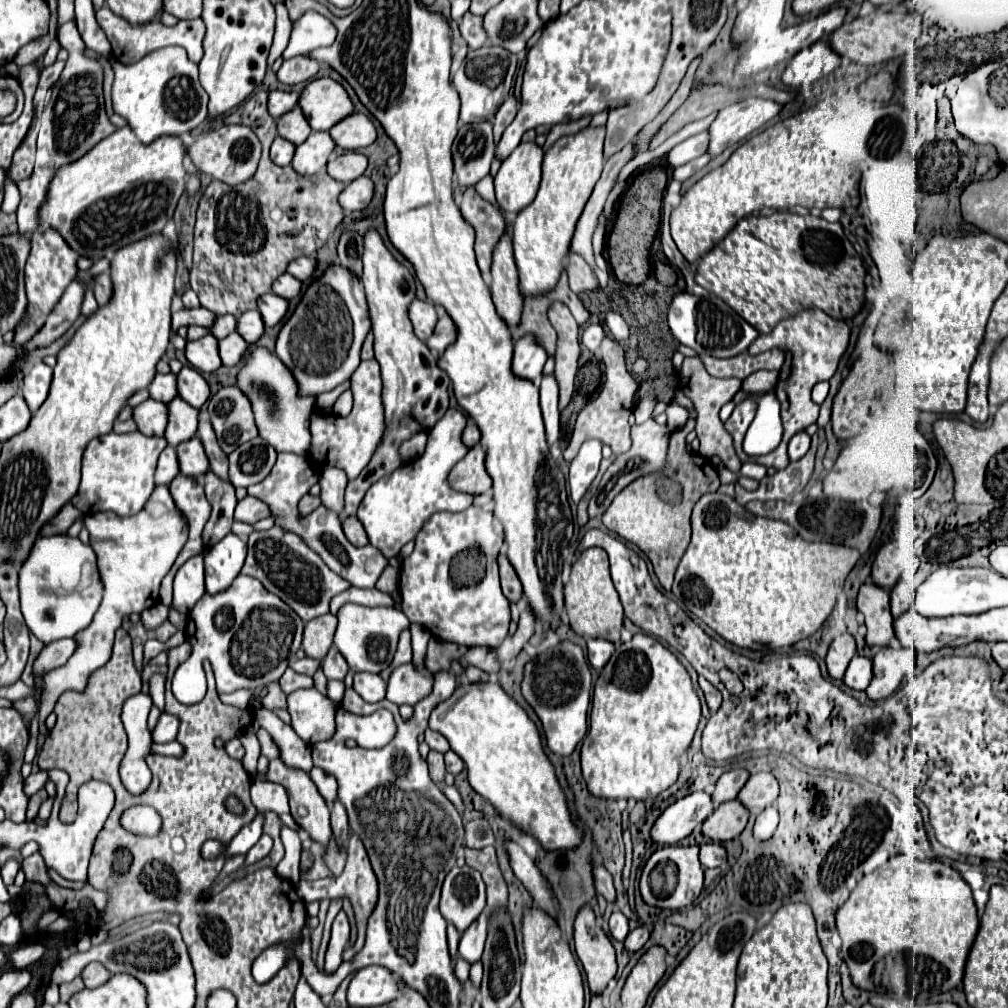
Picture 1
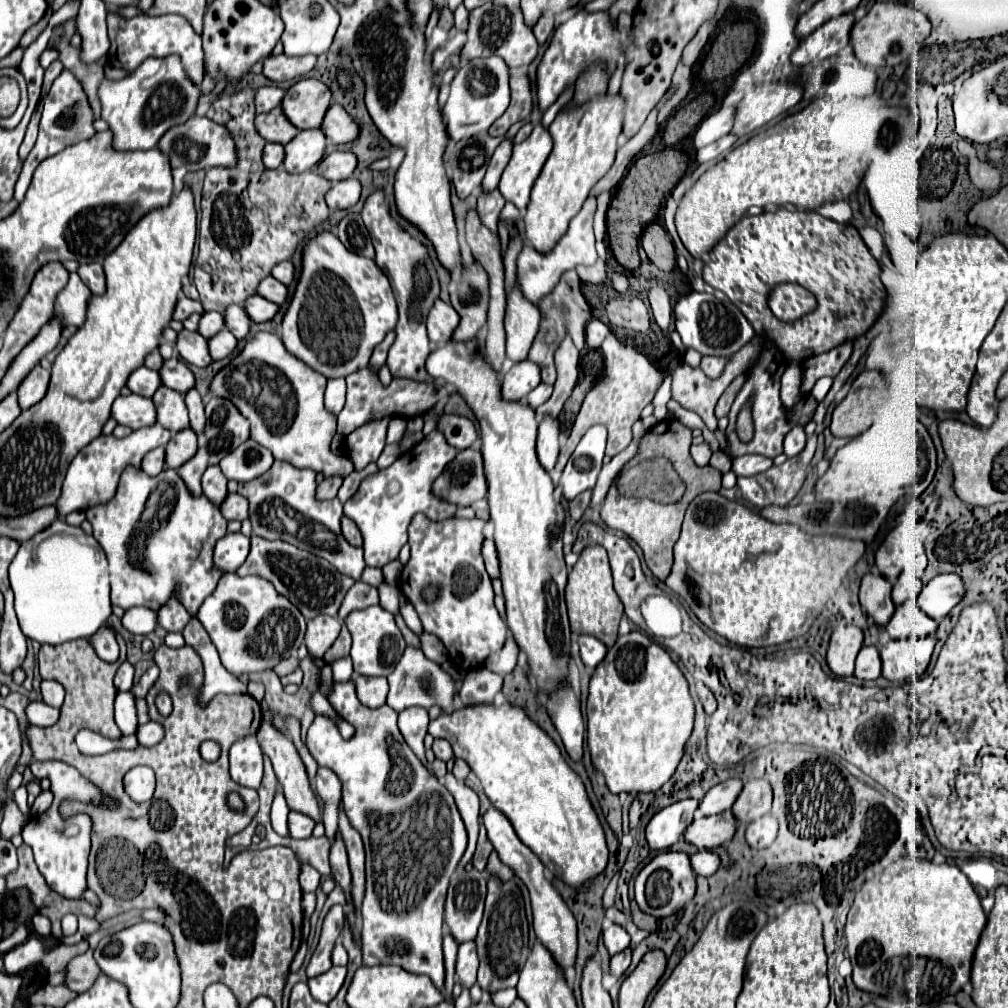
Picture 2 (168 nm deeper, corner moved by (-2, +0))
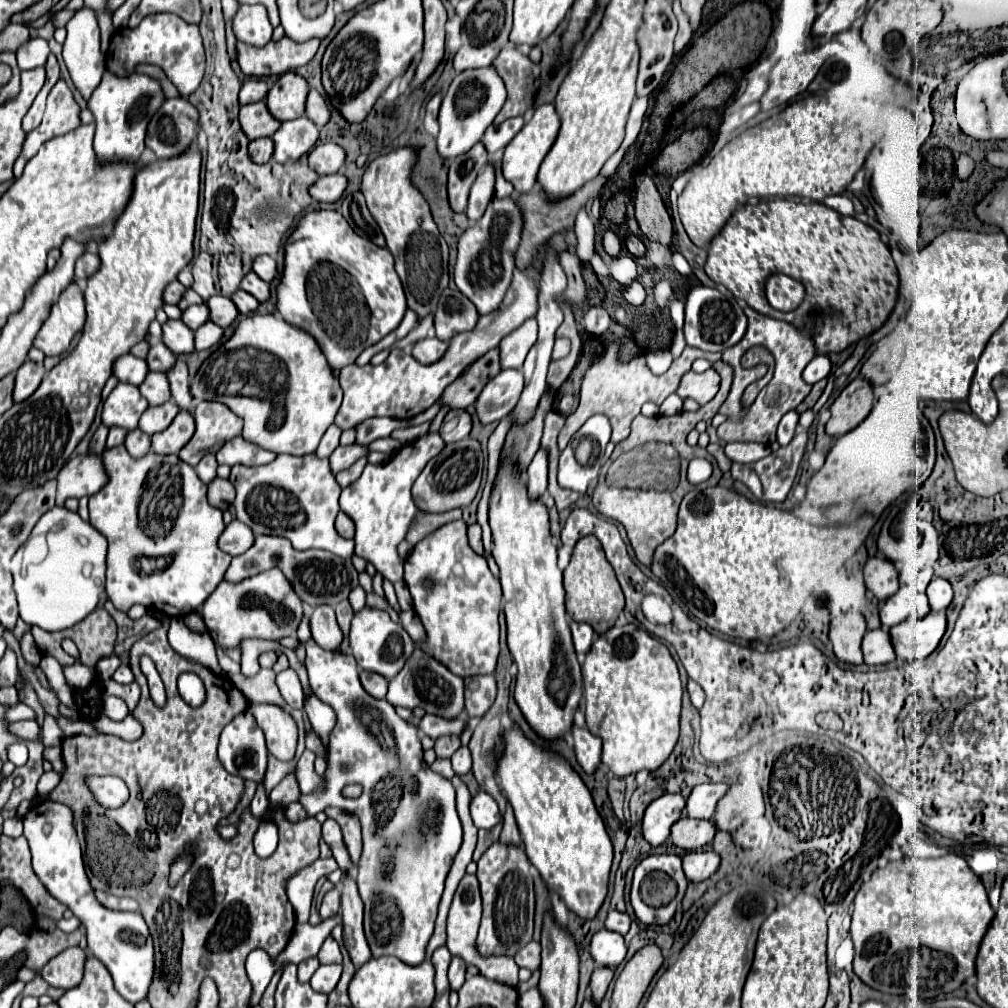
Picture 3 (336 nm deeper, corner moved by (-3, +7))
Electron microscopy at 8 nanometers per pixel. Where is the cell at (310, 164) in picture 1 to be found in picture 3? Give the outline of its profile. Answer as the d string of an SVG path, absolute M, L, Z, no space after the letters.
M299 117L293 121L281 123L273 135L273 159L277 163L297 161L301 155L309 153L319 139L319 129L309 123L309 119Z

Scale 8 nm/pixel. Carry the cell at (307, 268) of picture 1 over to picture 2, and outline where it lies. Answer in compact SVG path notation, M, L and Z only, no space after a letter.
M288 260L288 262L280 262L274 270L272 270L272 274L280 280L280 282L284 282L286 286L290 286L292 282L294 282L294 264Z

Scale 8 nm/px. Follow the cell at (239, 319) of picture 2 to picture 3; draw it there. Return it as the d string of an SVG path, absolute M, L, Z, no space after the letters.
M213 295L211 299L205 301L205 305L209 307L209 319L223 329L229 327L235 321L235 317L239 315L237 307L233 307L233 301L229 297Z

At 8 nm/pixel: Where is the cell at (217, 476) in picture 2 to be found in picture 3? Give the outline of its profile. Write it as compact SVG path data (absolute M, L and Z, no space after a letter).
M207 453L195 467L195 471L203 483L209 483L209 479L215 479L215 469L217 469L217 461L215 461L213 453Z

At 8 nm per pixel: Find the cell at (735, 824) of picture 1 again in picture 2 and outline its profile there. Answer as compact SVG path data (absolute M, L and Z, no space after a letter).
M724 810L716 816L698 816L686 832L686 840L700 850L712 850L732 840L736 834L736 816L732 810Z

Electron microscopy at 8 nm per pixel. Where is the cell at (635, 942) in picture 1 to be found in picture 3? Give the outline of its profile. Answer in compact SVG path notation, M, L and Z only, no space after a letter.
M597 967L597 969L593 971L591 981L589 981L589 999L591 999L591 1003L593 1003L595 1007L601 1005L605 993L607 993L607 987L609 987L609 983L611 983L611 979L613 979L613 971L609 971L607 967L605 967L605 969L603 969L603 967Z

